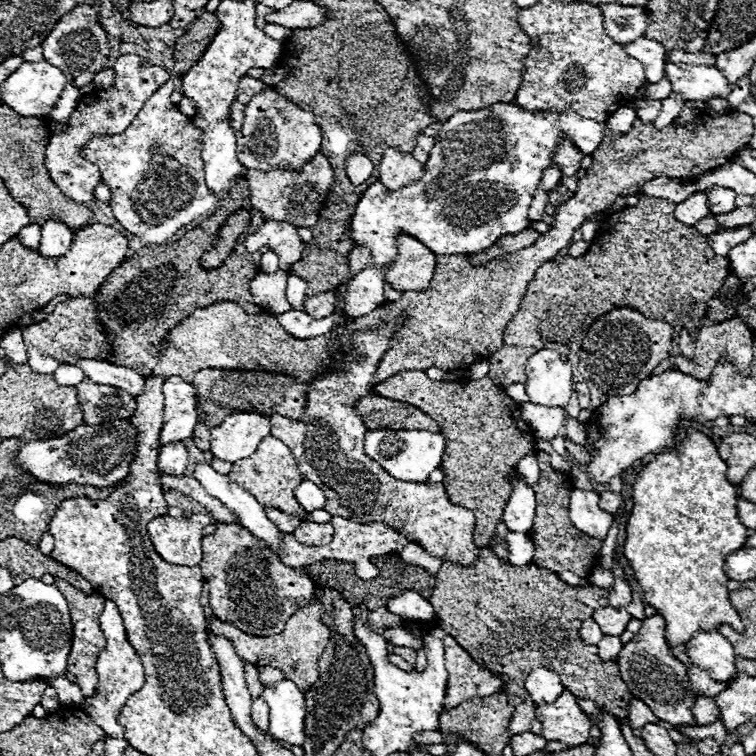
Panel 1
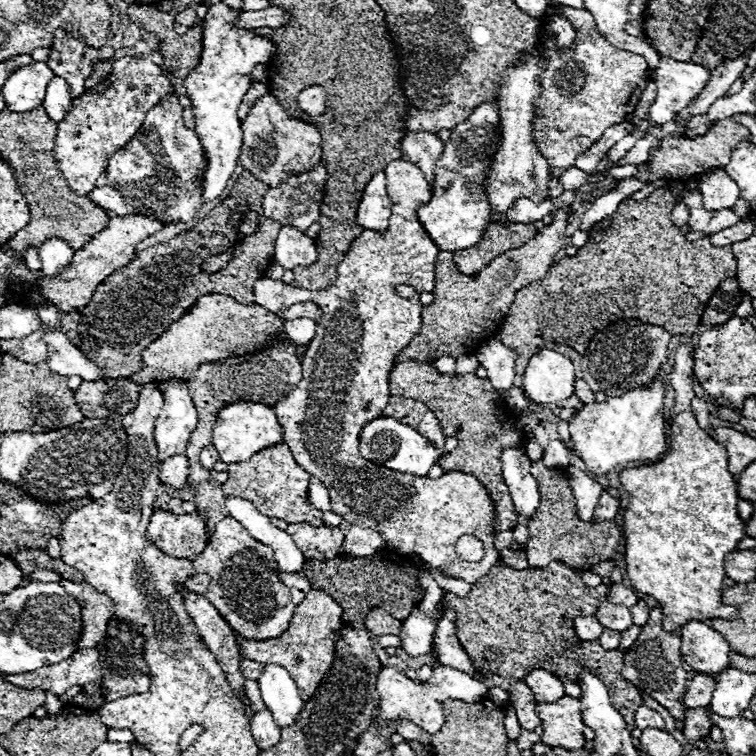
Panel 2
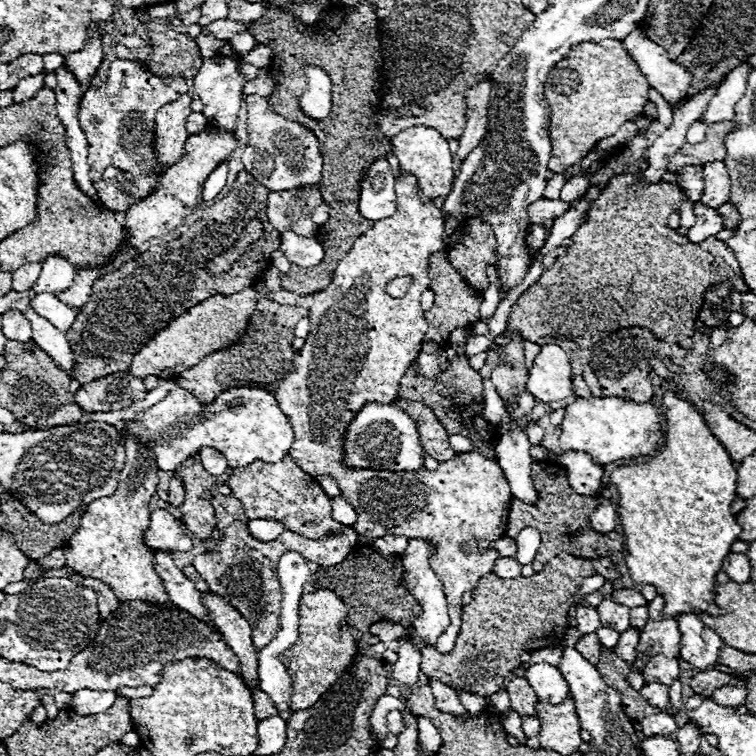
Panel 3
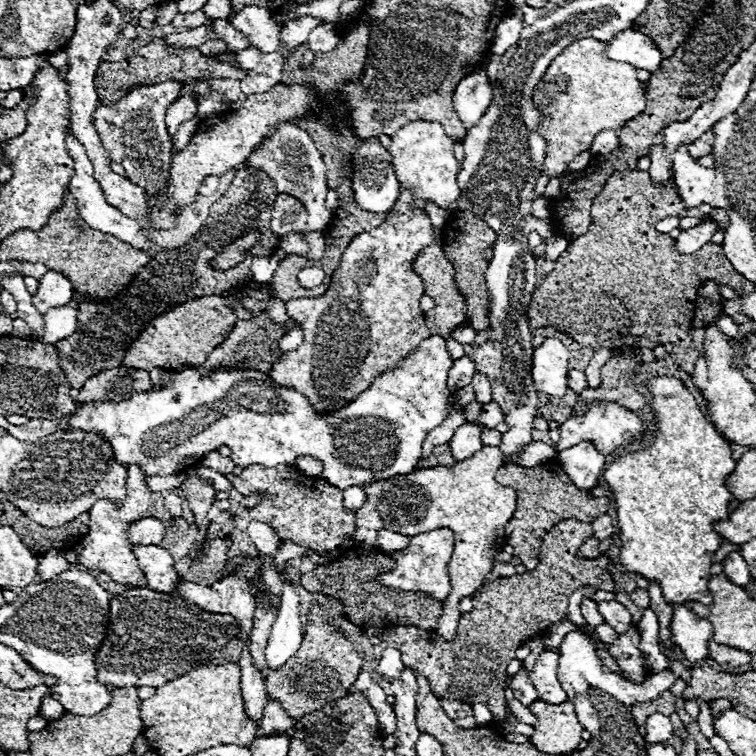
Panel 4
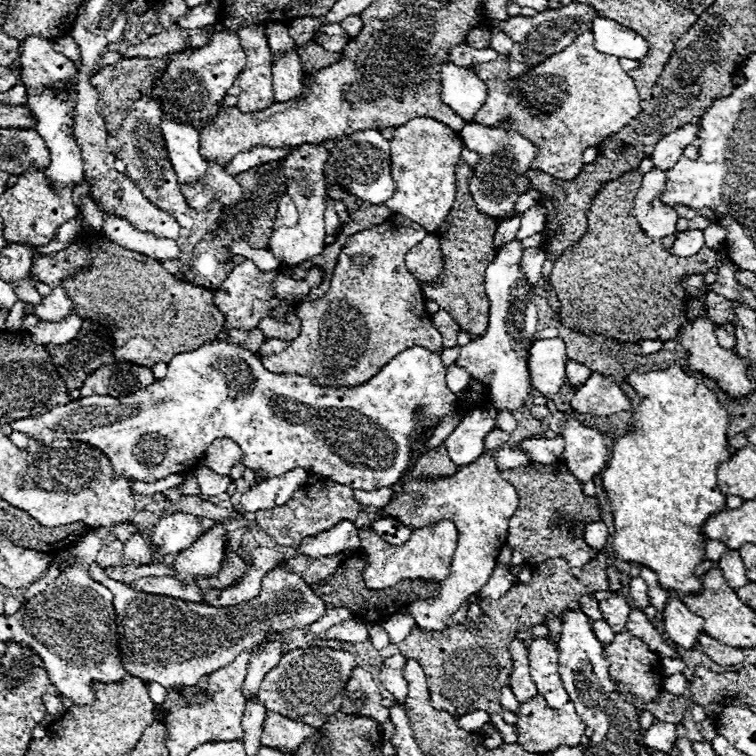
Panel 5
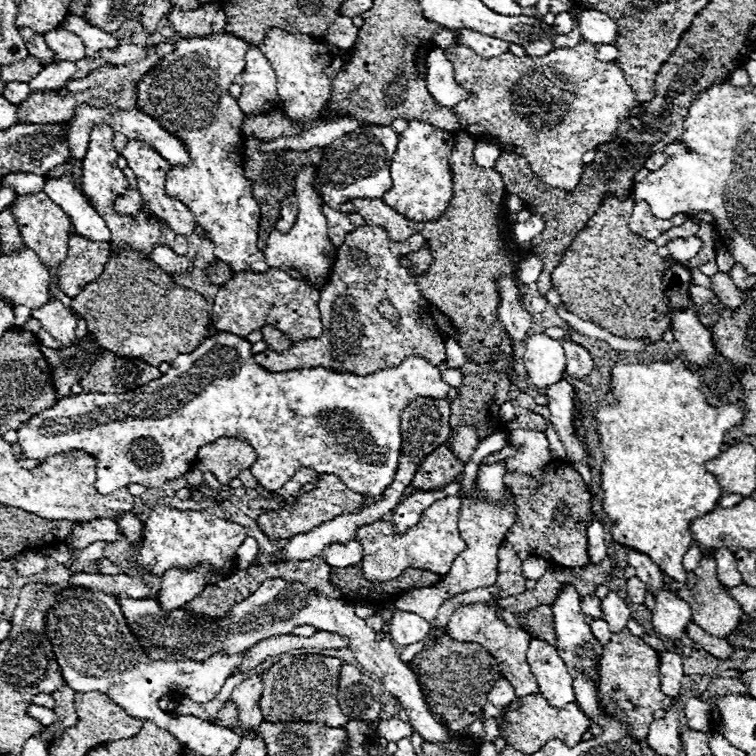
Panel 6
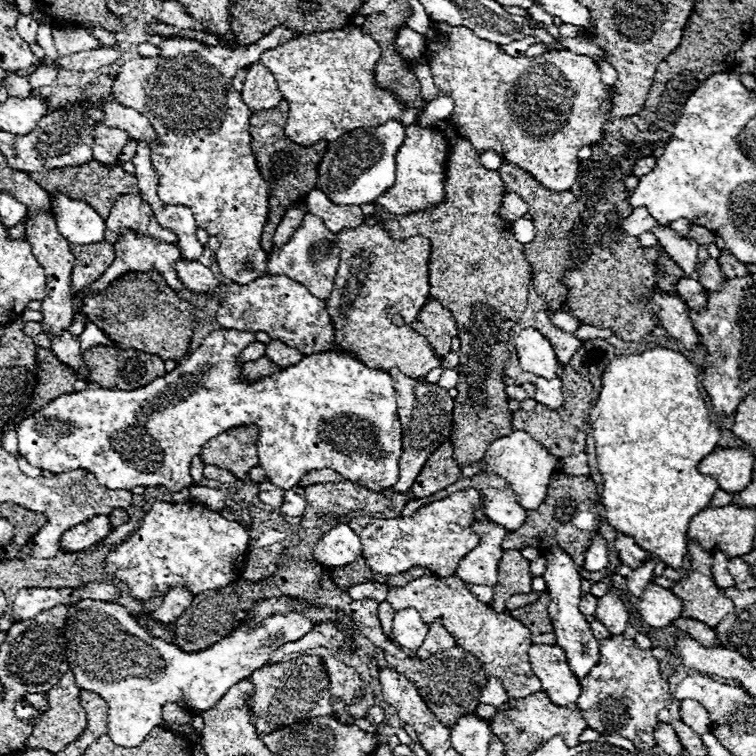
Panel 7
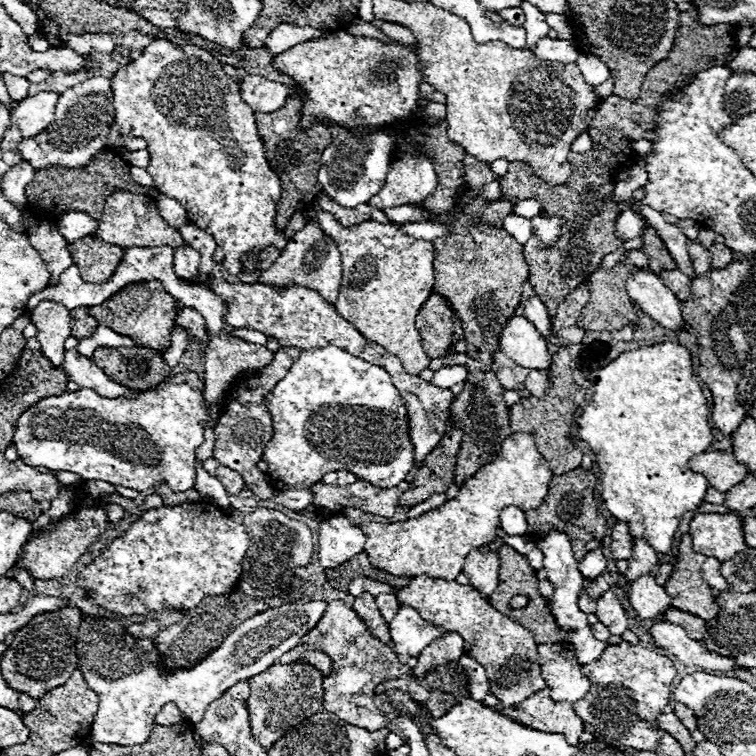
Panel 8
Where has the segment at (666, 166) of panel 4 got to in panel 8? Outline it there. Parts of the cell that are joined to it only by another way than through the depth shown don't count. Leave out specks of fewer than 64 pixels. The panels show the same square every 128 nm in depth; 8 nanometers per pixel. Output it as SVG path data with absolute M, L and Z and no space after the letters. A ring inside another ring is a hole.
M624 210L616 222L616 236L622 240L630 240L642 234L646 228L646 218L638 210Z

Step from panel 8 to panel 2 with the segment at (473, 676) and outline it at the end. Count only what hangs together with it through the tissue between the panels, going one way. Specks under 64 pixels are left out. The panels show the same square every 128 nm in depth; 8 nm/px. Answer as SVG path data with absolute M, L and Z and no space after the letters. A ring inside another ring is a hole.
M540 726L536 730L522 730L518 740L516 740L518 750L530 750L534 744L540 742L540 736L542 736L542 728Z

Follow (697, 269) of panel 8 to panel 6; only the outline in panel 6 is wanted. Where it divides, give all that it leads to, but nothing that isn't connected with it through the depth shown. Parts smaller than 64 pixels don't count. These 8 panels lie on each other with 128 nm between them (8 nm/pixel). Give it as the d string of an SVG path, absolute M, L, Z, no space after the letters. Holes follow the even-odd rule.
M714 274L712 278L712 290L714 294L724 302L724 306L734 312L742 306L742 300L744 300L744 292L732 282L732 278L728 274Z

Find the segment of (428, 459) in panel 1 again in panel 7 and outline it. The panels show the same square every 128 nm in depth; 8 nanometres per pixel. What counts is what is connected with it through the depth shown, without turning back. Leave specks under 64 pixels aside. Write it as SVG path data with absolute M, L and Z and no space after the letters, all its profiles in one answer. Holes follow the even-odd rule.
M222 328L210 332L202 346L184 358L172 372L142 388L108 390L92 386L82 392L58 396L16 426L18 454L32 466L54 474L84 468L108 490L166 486L170 492L180 492L192 484L190 462L200 454L200 448L210 438L230 428L256 424L260 428L260 468L264 468L266 480L278 488L296 486L306 472L316 468L330 468L368 490L384 492L394 486L398 482L402 430L396 416L396 388L392 376L382 370L370 370L354 358L336 352L322 352L302 358L280 374L272 374L256 382L244 382L238 354L242 354L248 342L255 340L254 333Z

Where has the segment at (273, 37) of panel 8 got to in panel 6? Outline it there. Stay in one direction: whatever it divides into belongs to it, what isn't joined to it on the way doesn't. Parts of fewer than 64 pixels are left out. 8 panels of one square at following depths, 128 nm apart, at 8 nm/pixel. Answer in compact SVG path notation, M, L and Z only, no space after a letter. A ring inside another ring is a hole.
M230 32L210 38L178 40L176 50L166 54L138 84L138 108L184 140L192 160L188 166L170 168L166 194L190 206L198 226L210 234L214 256L230 264L234 272L244 268L266 272L268 264L264 252L256 246L260 210L242 166L244 144L240 144L240 124L244 112L228 94L228 86L244 70L246 50L248 44Z

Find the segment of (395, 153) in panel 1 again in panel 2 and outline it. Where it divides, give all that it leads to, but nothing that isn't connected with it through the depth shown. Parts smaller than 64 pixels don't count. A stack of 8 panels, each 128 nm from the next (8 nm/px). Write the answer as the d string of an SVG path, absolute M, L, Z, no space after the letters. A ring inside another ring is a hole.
M398 158L386 164L384 174L388 194L394 202L390 226L382 236L372 230L364 230L354 240L354 244L348 248L344 260L338 266L338 278L334 280L334 286L328 286L320 292L308 292L304 288L294 288L290 284L284 284L282 280L272 280L266 276L254 282L254 302L274 314L280 314L282 310L298 302L314 302L322 310L322 318L316 322L316 336L308 344L308 350L302 360L304 380L296 384L290 396L282 398L274 406L274 412L278 424L282 426L284 442L294 454L294 460L328 488L334 514L342 516L346 522L358 522L358 526L370 526L372 530L378 530L386 538L388 546L392 546L392 550L402 554L416 554L428 566L436 566L444 574L472 584L484 574L488 574L490 568L500 560L500 552L494 548L494 532L490 528L490 522L494 518L494 504L488 492L480 486L480 482L472 474L464 472L446 472L436 480L428 476L418 478L412 474L392 472L382 466L376 466L374 462L364 460L358 450L362 426L374 420L390 398L388 376L394 368L394 358L410 342L410 338L418 334L422 326L420 302L416 298L396 298L396 288L400 284L406 284L412 286L416 292L430 292L434 288L434 262L440 252L436 244L430 240L430 236L424 232L416 216L416 208L422 202L430 200L430 184L426 182L420 168L412 162ZM464 534L472 534L484 544L484 558L480 562L466 562L458 558L456 542Z

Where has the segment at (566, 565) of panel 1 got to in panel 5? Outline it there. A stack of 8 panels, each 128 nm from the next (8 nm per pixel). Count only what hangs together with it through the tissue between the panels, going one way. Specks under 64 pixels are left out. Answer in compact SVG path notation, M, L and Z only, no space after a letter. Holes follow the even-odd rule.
M556 460L548 466L532 462L524 468L506 470L500 476L516 488L520 498L518 510L514 518L510 518L506 544L512 550L520 550L526 564L533 566L548 558L562 557L568 560L572 568L580 568L596 558L598 552L590 548L582 538L570 538L568 532L562 530L562 526L568 526L570 522L590 524L602 518L598 500L582 492L582 484L568 472L564 460Z

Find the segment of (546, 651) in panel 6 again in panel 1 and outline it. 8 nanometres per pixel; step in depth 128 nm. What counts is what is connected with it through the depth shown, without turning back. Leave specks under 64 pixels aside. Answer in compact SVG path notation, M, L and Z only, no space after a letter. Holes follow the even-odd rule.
M534 668L526 678L526 692L530 694L534 704L546 704L554 702L558 694L562 694L564 686L560 684L558 674L546 668Z

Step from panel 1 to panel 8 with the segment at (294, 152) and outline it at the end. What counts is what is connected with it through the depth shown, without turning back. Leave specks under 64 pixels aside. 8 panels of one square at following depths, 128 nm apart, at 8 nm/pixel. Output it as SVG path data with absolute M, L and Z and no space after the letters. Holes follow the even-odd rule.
M308 222L298 234L294 234L294 238L288 240L280 258L268 270L262 272L258 282L268 282L274 286L296 282L298 286L308 286L316 290L326 302L334 304L342 282L342 260L340 260L338 246L330 236L322 234L322 228L318 226L318 222Z

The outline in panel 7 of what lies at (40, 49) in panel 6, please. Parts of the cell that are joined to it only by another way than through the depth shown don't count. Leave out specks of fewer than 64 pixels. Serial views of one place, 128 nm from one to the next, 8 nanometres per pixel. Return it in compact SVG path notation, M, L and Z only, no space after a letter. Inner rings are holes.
M20 14L18 22L16 22L16 30L18 34L24 38L24 42L28 42L30 46L36 44L36 36L38 36L38 22L34 22L30 18L30 14Z

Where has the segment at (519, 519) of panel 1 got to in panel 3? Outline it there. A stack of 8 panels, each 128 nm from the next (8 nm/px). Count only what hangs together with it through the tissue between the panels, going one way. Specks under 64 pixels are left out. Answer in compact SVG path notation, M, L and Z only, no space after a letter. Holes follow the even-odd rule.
M506 432L496 442L496 458L508 480L510 492L522 502L536 502L538 494L532 482L530 442L526 432ZM522 530L522 534L518 534L514 540L516 540L516 560L524 564L522 576L532 576L534 570L530 562L534 560L534 554L540 546L540 534L530 534L530 530Z

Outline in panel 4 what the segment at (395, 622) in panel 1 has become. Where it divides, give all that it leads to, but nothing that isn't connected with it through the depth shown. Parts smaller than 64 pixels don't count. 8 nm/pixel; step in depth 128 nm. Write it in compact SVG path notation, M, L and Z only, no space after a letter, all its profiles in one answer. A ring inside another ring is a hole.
M564 520L560 524L556 524L544 538L542 544L542 560L538 564L536 570L530 570L526 574L518 574L518 576L506 576L506 578L498 578L488 582L486 586L482 586L478 592L472 594L474 600L474 610L462 614L460 618L460 628L454 636L454 640L450 642L442 642L438 640L436 632L426 632L420 630L416 626L396 626L390 632L386 632L384 628L370 628L364 634L368 638L378 636L384 642L392 642L398 646L401 652L401 658L405 666L410 666L414 670L418 670L422 676L426 676L426 680L432 686L432 692L436 696L450 692L454 688L454 698L460 698L462 702L474 704L474 702L482 702L486 704L496 720L502 720L506 716L506 708L504 708L504 680L506 680L506 666L510 664L510 660L514 658L516 650L530 642L536 636L544 636L548 632L548 628L560 620L566 618L568 614L568 598L574 590L578 590L584 584L598 584L604 586L606 590L614 592L614 580L608 572L608 558L600 556L596 560L582 560L576 556L578 546L588 540L592 536L592 526L586 522L576 522L576 520Z

